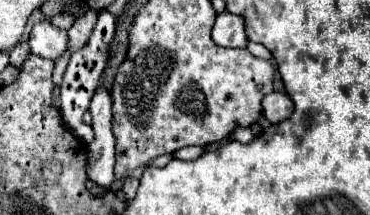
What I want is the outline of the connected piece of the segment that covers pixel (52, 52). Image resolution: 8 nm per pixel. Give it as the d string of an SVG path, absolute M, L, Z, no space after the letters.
M42 19L34 23L30 31L30 51L38 57L58 59L66 51L68 35L64 29L58 29L50 23L50 19Z

